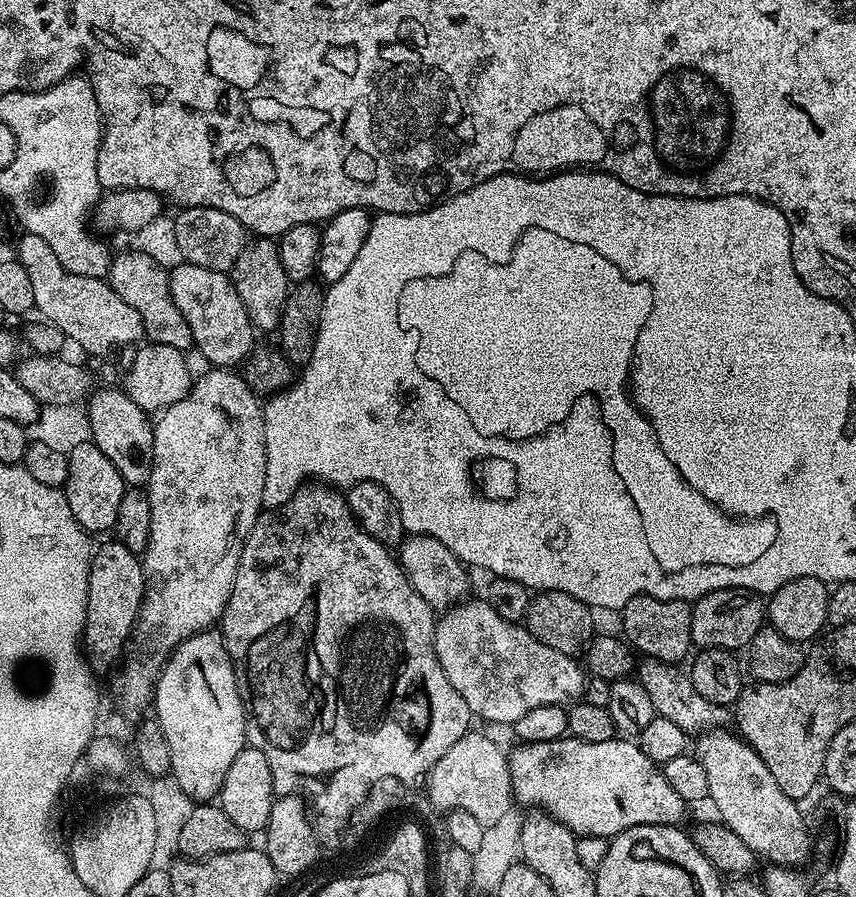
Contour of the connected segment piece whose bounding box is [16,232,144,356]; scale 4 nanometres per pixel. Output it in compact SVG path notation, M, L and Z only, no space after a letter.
M38 232L21 235L16 247L17 259L22 261L33 284L35 311L49 316L57 323L61 335L68 337L84 351L94 356L104 356L117 347L138 343L144 337L139 313L119 300L114 290L106 285L103 277L79 277L64 273L51 248Z

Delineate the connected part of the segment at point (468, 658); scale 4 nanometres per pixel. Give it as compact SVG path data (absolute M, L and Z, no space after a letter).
M483 590L467 592L463 596L452 595L445 608L439 609L439 618L433 619L434 646L438 646L438 658L442 658L442 666L446 666L446 674L450 674L450 682L466 694L466 702L473 713L481 712L492 720L515 721L528 706L534 706L540 700L563 700L571 697L576 688L576 668L571 659L563 656L558 650L550 650L542 646L542 642L534 642L530 634L513 617L498 614L494 606L490 606L490 598L486 598Z

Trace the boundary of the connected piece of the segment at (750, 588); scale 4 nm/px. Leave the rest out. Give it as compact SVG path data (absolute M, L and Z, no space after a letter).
M723 584L706 590L692 601L694 634L700 644L717 644L733 650L747 649L768 624L768 596L752 584Z

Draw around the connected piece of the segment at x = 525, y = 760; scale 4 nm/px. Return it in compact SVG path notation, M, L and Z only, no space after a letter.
M575 730L560 736L522 738L514 741L501 757L511 811L513 808L524 814L538 812L555 827L576 838L611 838L628 824L663 820L678 808L678 802L670 794L670 786L666 786L663 771L643 760L627 739L595 740Z

